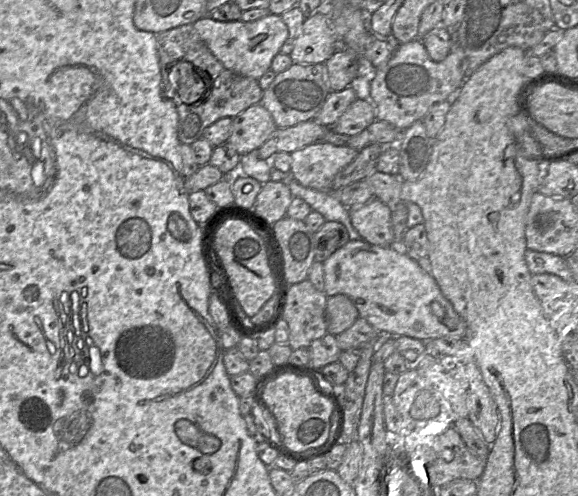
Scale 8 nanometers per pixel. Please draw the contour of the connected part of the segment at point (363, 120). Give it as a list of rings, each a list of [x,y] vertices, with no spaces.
[[[357,98],[332,126],[343,135],[354,136],[361,133],[376,120],[376,109],[370,99]]]

